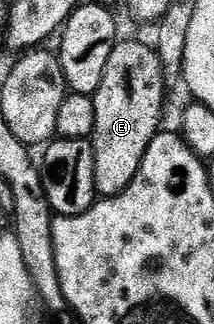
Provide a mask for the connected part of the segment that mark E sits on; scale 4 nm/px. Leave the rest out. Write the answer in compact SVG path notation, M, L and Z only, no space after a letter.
M122 39L110 50L110 58L102 72L102 82L99 83L98 89L92 94L94 99L94 110L96 111L96 123L94 124L94 136L92 138L94 158L96 159L96 185L99 194L101 194L103 198L115 197L123 193L132 183L132 179L136 179L136 175L144 167L142 163L144 155L148 151L148 147L152 143L154 136L163 128L162 112L166 109L166 71L168 71L167 66L163 64L161 55L153 44L145 45L142 41L125 41L125 39Z

